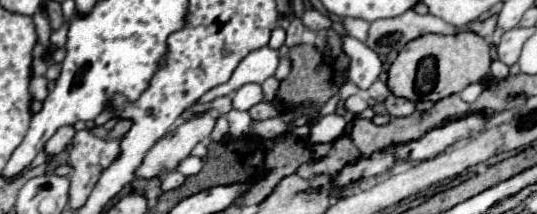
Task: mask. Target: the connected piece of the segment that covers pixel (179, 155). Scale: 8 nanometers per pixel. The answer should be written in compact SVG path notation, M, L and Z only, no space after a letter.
M201 115L179 125L173 133L159 139L145 155L143 163L137 167L135 177L139 179L155 179L163 177L169 171L175 171L177 165L189 157L193 147L207 139L215 127L215 119L209 115Z

